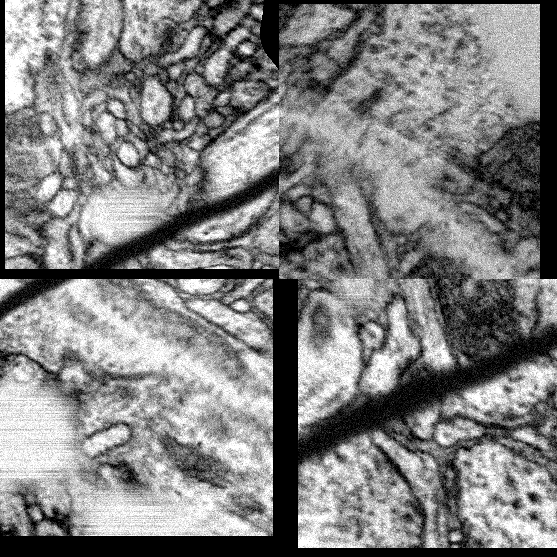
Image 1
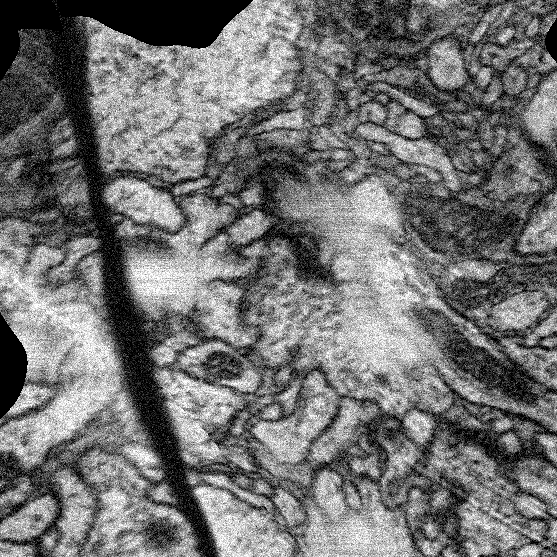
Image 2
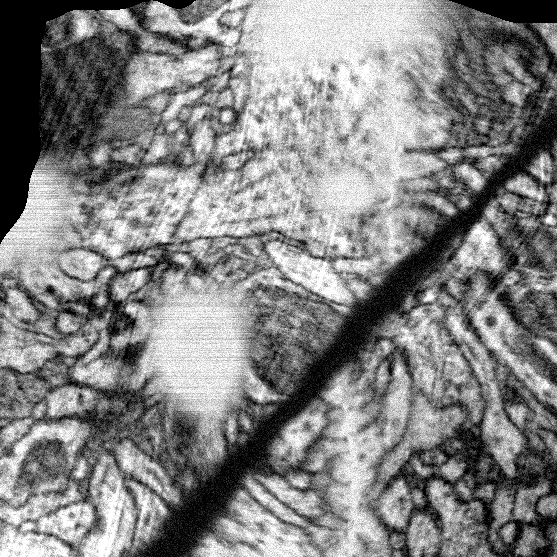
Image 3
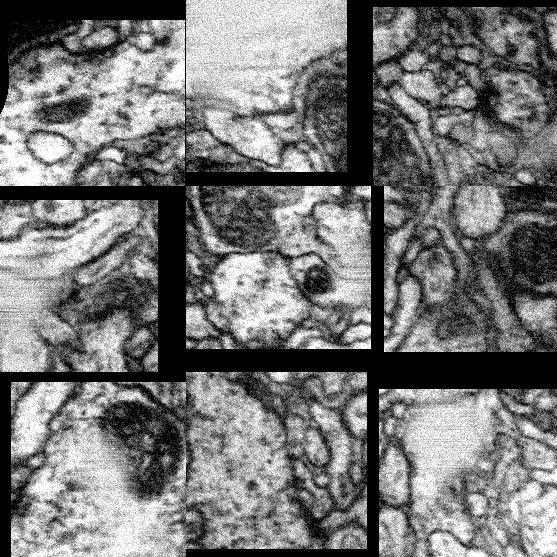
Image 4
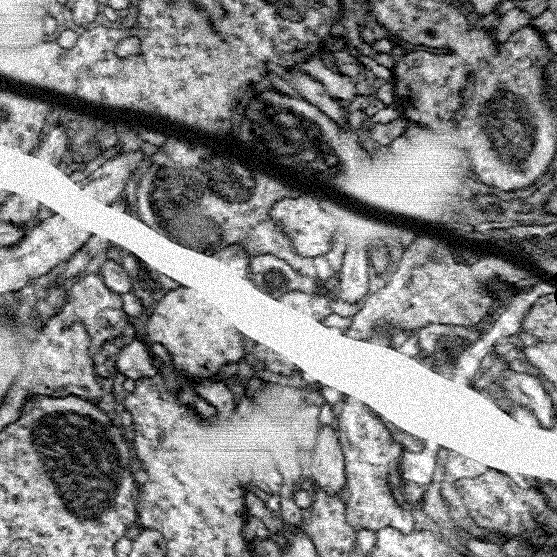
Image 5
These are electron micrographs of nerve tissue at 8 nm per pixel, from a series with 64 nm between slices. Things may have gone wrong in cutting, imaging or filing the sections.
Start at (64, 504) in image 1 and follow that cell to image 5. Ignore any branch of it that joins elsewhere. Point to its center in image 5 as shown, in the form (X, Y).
(328, 463)

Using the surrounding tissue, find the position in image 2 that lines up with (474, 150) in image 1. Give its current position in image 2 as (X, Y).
(198, 137)

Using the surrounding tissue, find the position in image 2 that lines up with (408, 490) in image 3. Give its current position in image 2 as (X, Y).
(337, 472)

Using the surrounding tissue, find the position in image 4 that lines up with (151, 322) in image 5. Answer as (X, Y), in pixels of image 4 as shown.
(214, 280)

